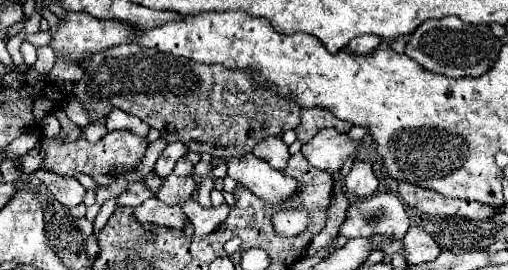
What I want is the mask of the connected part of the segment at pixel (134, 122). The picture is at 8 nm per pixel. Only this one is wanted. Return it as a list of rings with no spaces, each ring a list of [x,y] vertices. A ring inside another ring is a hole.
[[[112,109],[106,117],[106,129],[114,131],[114,129],[128,129],[134,131],[136,135],[146,135],[148,133],[148,123],[144,123],[140,117],[124,113],[122,109]]]

